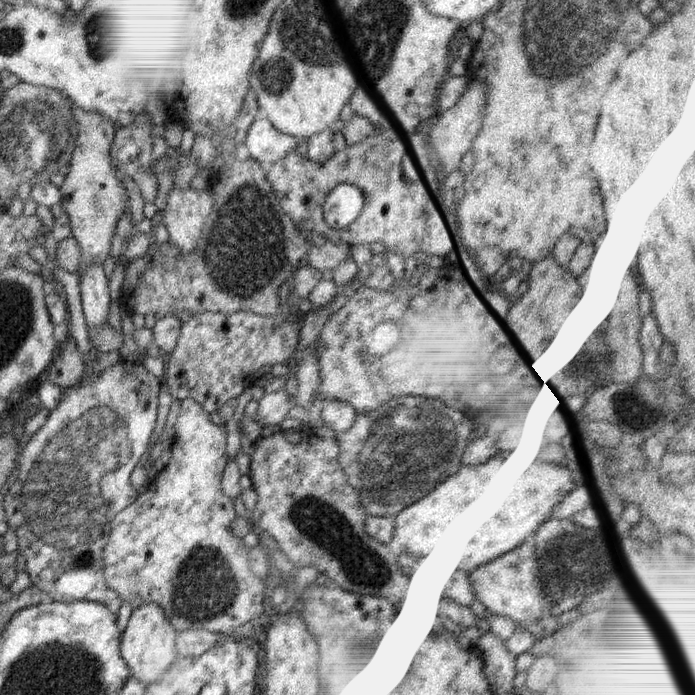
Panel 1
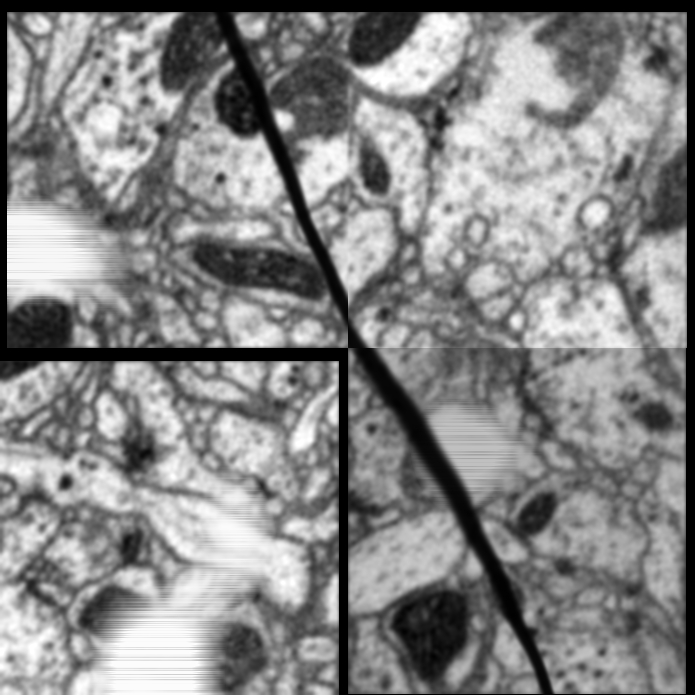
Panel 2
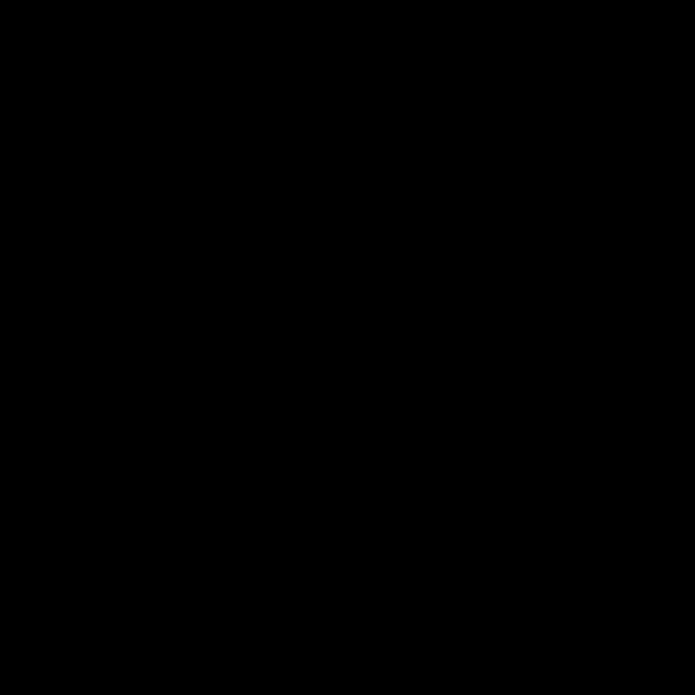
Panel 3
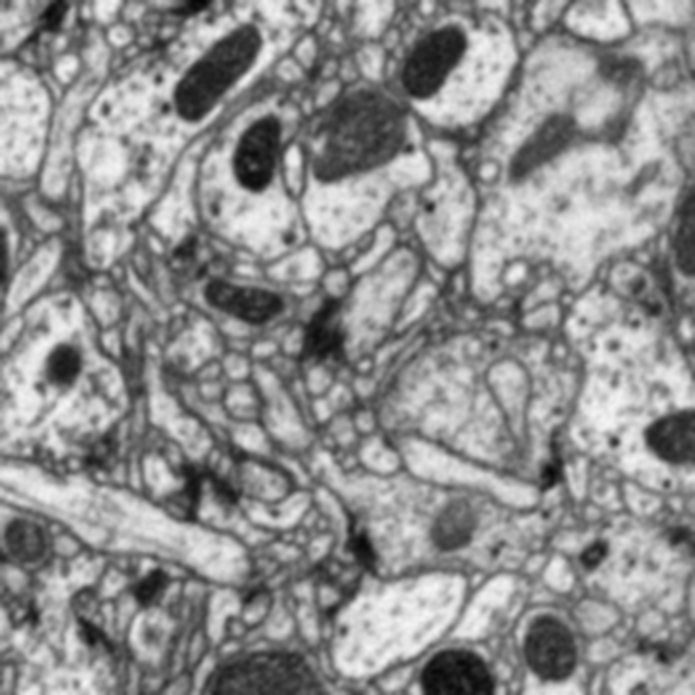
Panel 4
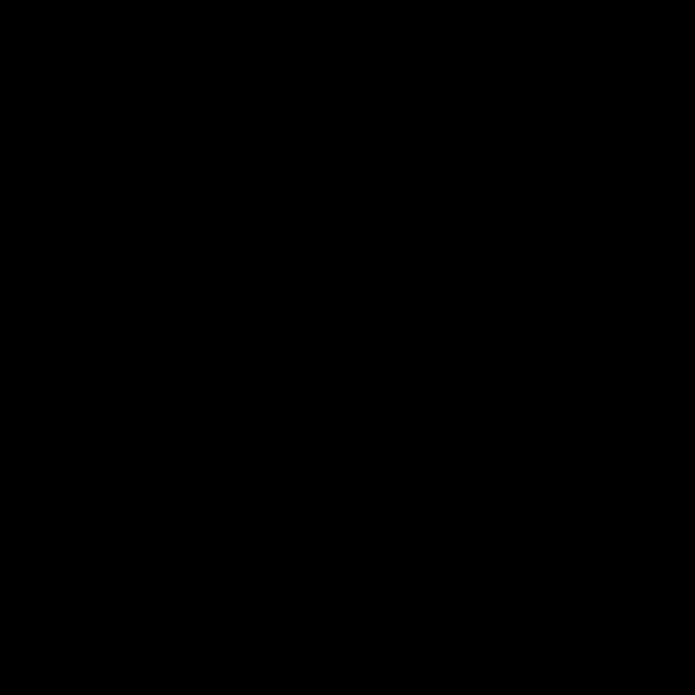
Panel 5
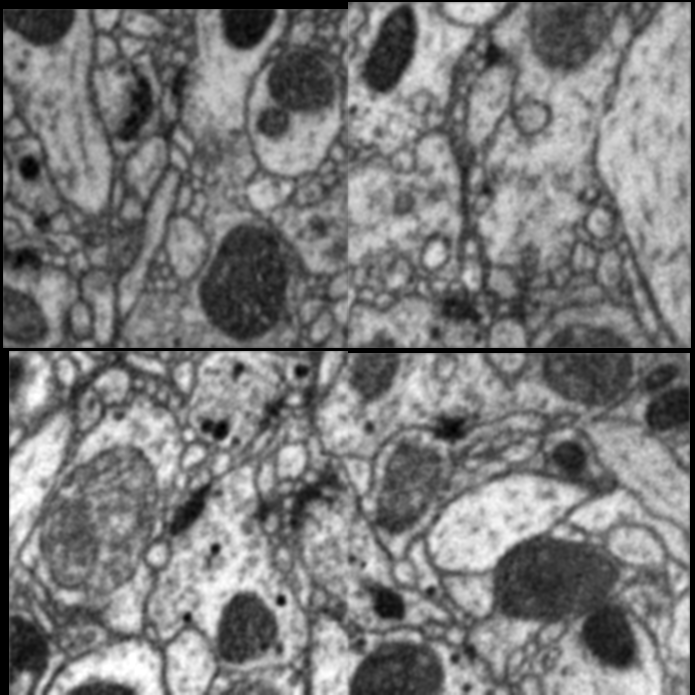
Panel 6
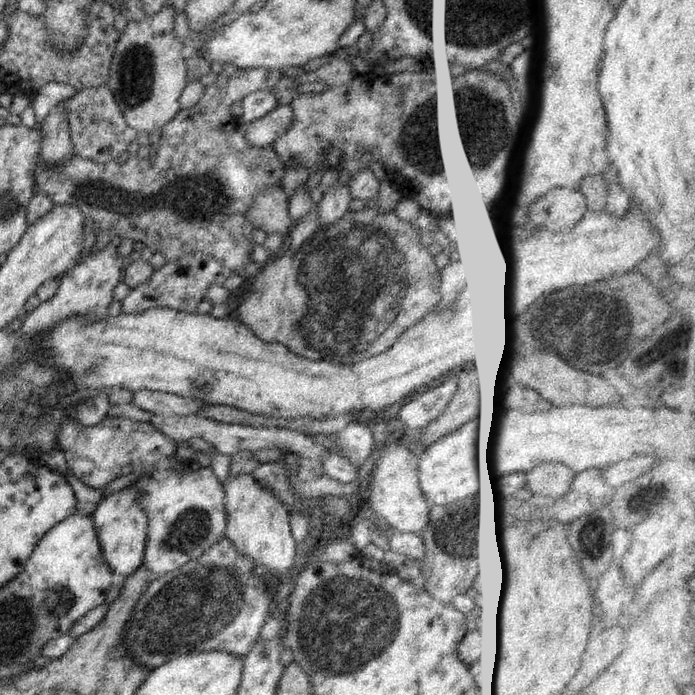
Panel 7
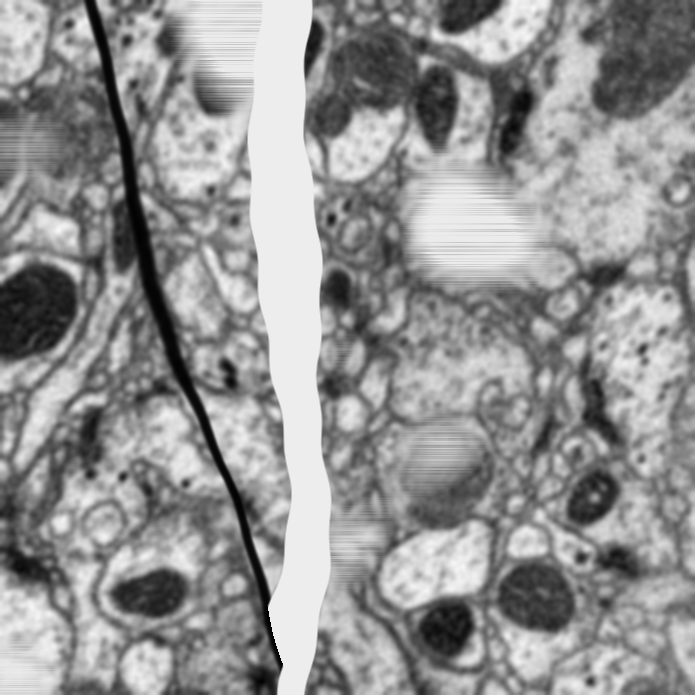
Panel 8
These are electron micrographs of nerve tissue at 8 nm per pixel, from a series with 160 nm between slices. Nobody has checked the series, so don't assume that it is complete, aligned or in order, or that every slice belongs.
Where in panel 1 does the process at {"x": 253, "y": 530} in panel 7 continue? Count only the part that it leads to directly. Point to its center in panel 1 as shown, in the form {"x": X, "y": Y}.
{"x": 293, "y": 654}

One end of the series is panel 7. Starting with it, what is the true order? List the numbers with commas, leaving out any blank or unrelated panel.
7, 6, 1, 8, 2, 4

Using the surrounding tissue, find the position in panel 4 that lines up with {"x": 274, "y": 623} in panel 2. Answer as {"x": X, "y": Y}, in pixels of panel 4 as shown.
{"x": 312, "y": 654}

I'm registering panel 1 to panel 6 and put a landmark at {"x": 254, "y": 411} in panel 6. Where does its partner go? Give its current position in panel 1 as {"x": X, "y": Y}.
{"x": 228, "y": 366}

